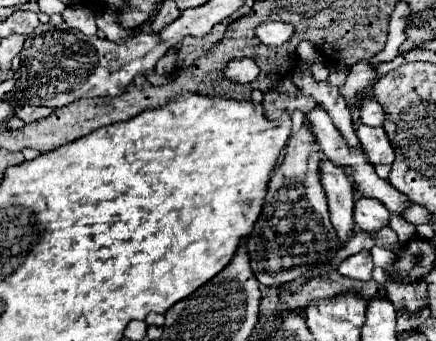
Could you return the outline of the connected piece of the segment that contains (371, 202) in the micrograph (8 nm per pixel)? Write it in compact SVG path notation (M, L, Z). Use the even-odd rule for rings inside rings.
M358 198L354 206L354 222L356 228L374 234L390 222L390 212L374 198Z

